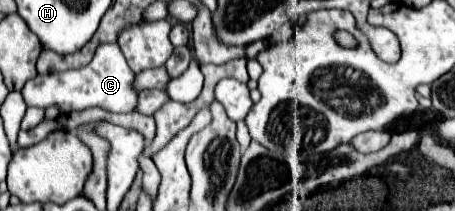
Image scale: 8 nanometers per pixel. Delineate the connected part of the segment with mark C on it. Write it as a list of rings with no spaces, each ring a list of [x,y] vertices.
[[[105,43],[99,45],[95,51],[95,57],[89,65],[69,71],[69,73],[51,73],[47,77],[33,77],[25,83],[21,89],[23,99],[29,107],[51,107],[59,105],[61,113],[69,111],[81,111],[87,107],[103,107],[115,113],[131,113],[137,107],[139,91],[135,89],[135,73],[129,69],[123,51],[117,43]]]

